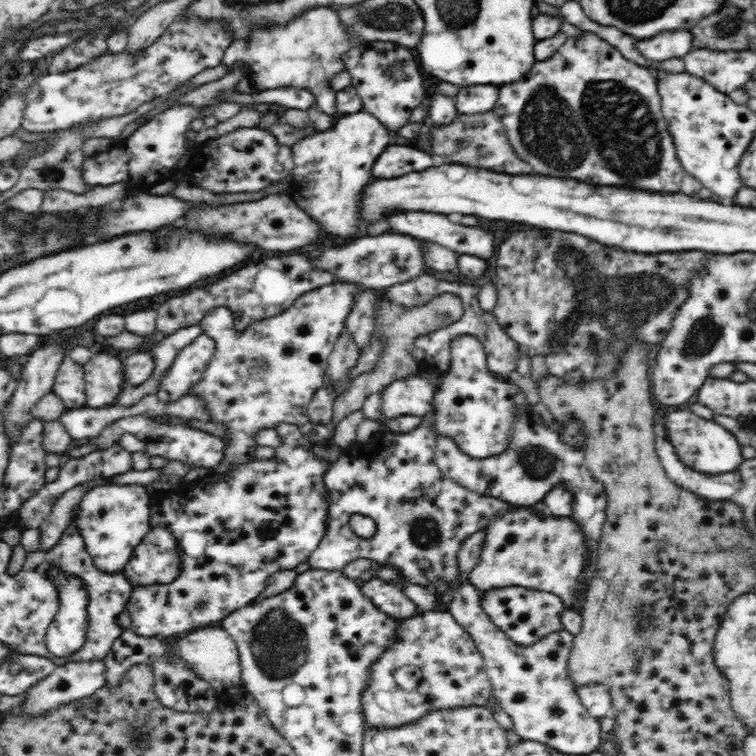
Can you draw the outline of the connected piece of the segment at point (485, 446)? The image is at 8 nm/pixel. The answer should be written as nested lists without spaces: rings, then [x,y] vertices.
[[[464,335],[451,342],[448,367],[440,374],[440,388],[432,396],[432,430],[438,437],[452,438],[462,454],[488,459],[506,452],[516,406],[526,403],[522,390],[508,376],[497,378],[487,363],[478,337]]]

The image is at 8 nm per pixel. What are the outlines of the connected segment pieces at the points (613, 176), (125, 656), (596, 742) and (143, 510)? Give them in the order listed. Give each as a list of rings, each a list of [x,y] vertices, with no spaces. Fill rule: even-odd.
[[[584,31],[580,40],[566,40],[550,58],[534,62],[532,68],[528,70],[528,74],[524,74],[524,78],[517,79],[516,82],[498,85],[499,98],[493,107],[493,112],[500,117],[500,122],[506,128],[509,143],[516,154],[522,160],[530,162],[530,165],[534,168],[533,172],[536,172],[536,174],[544,174],[544,176],[556,174],[556,178],[576,178],[580,182],[592,182],[594,186],[636,186],[636,190],[676,194],[681,187],[686,172],[677,157],[672,135],[667,129],[666,120],[664,120],[661,111],[661,97],[657,87],[657,79],[649,67],[640,66],[624,58],[624,55],[609,42],[600,39],[592,32]],[[614,158],[626,158],[626,170],[610,168],[614,164]]]
[[[131,628],[123,629],[122,634],[114,640],[105,658],[106,682],[107,686],[118,686],[122,676],[126,674],[134,665],[146,665],[154,673],[154,690],[156,698],[160,704],[168,706],[178,712],[190,711],[212,711],[217,706],[220,694],[213,688],[211,682],[197,684],[198,675],[184,665],[184,661],[176,661],[172,653],[168,653],[168,643],[160,641],[159,637],[143,637],[136,634]]]
[[[465,581],[456,589],[448,611],[471,634],[481,652],[492,685],[492,699],[512,719],[513,731],[523,740],[541,742],[564,754],[587,755],[598,750],[602,742],[599,720],[588,714],[568,678],[568,654],[574,635],[562,628],[530,646],[516,644],[486,614],[481,597]]]
[[[129,479],[96,486],[86,492],[75,516],[75,523],[85,542],[85,549],[101,572],[118,574],[125,571],[133,552],[151,529],[150,496],[146,486],[131,484]]]

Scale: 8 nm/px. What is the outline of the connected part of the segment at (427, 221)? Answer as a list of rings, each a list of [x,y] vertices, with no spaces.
[[[390,212],[386,219],[393,232],[400,234],[414,235],[418,240],[430,241],[439,246],[448,248],[454,252],[472,255],[481,259],[488,259],[494,256],[495,237],[492,232],[483,230],[480,227],[472,227],[461,225],[460,223],[452,223],[444,214],[436,214],[435,212]]]

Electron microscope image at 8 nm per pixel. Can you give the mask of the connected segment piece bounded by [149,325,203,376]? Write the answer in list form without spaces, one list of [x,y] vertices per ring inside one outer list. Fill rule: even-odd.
[[[200,325],[186,326],[178,328],[176,332],[172,332],[170,336],[164,338],[151,349],[150,355],[154,357],[154,372],[153,376],[163,374],[176,358],[176,355],[184,346],[188,346],[191,342],[203,333]]]

